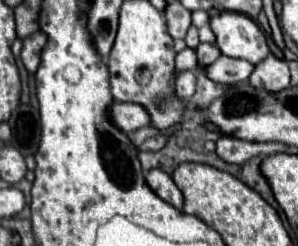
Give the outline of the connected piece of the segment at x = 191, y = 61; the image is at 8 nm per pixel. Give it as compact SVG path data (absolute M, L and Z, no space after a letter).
M184 49L176 55L176 69L174 75L182 73L182 71L194 71L196 69L196 51L192 49Z

